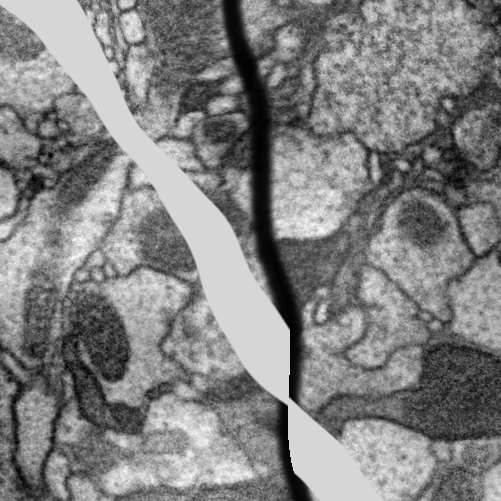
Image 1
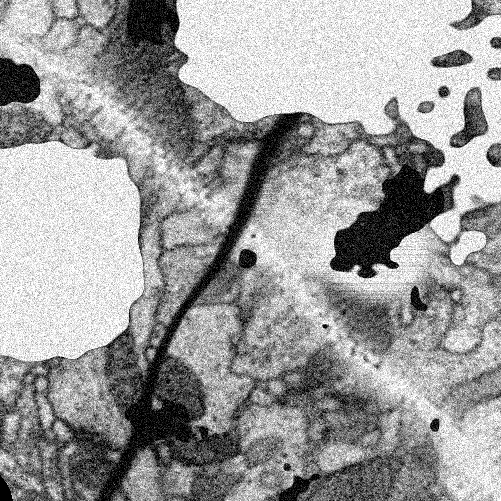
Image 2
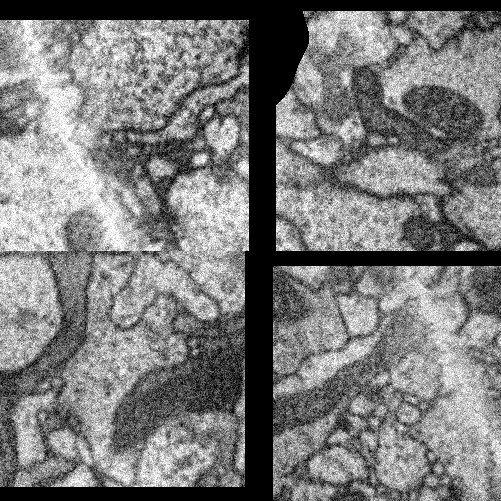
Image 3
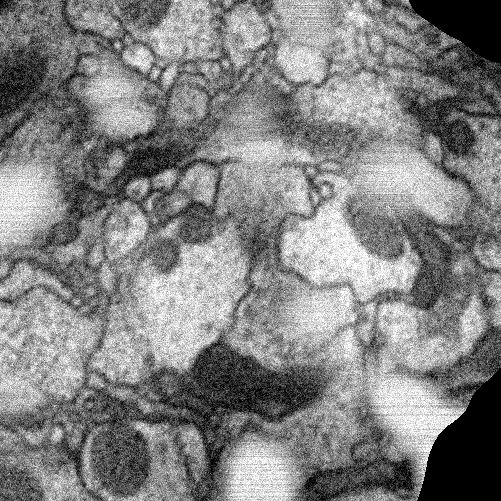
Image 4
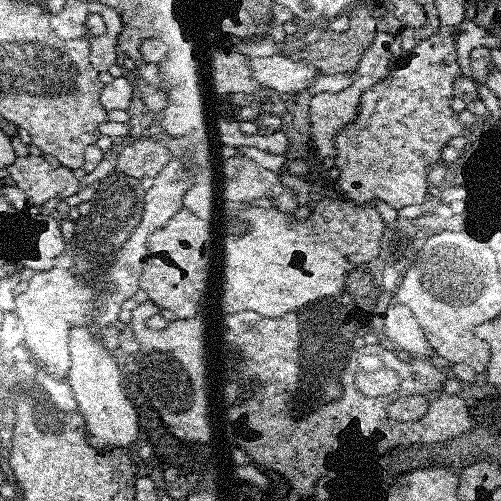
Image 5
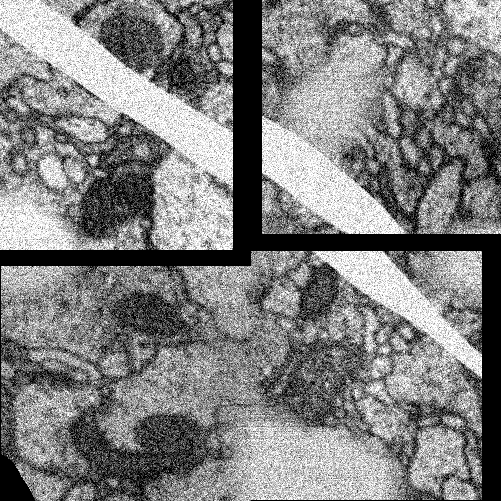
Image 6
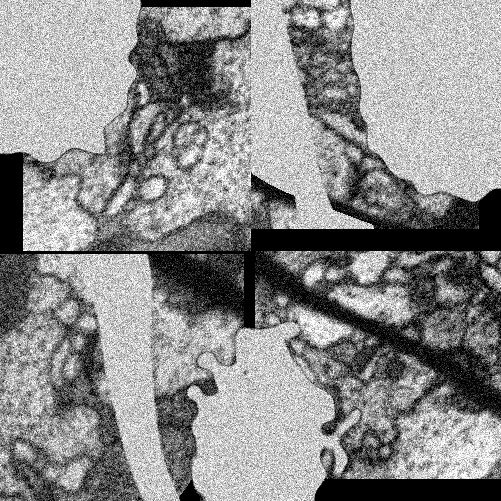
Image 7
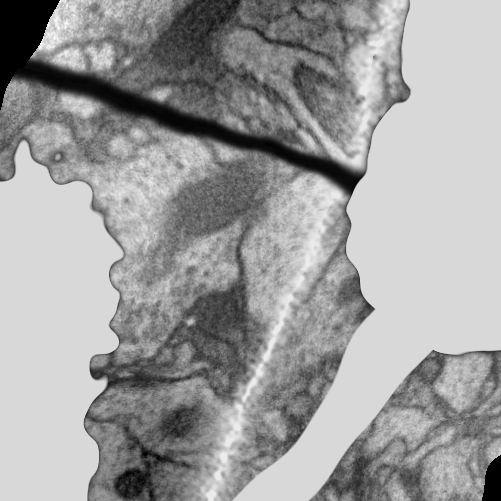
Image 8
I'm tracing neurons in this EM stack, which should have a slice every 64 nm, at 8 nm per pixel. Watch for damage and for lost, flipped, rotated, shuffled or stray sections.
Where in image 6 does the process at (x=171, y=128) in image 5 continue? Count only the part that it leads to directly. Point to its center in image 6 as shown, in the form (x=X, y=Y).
(x=433, y=218)

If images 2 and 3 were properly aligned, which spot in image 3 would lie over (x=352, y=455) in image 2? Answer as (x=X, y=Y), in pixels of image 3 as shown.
(x=30, y=442)

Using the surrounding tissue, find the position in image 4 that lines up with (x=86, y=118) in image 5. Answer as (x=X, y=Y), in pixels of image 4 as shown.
(x=172, y=43)

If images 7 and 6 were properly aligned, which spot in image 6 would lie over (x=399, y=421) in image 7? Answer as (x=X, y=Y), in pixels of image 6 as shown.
(x=267, y=185)

